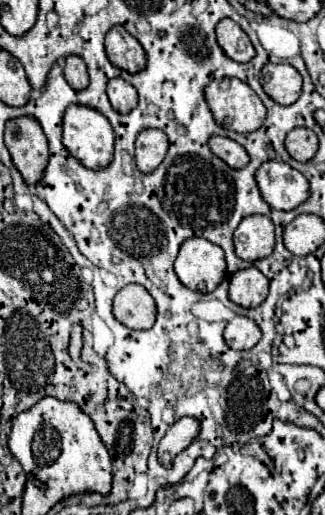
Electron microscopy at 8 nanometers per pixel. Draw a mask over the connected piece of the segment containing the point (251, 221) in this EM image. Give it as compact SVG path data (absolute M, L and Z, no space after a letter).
M250 215L234 231L236 255L244 261L258 261L274 251L274 225L270 217Z

